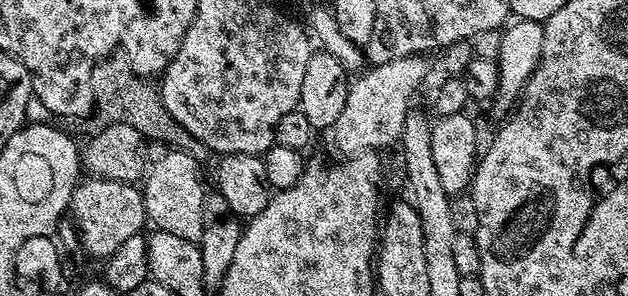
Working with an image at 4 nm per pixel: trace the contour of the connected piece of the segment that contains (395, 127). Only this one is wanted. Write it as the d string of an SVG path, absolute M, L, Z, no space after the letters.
M424 55L401 57L360 73L351 83L343 114L331 128L336 148L343 156L368 153L393 145L400 139L411 100L424 82L429 66Z

